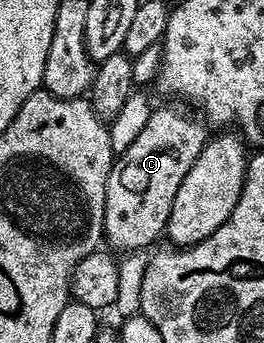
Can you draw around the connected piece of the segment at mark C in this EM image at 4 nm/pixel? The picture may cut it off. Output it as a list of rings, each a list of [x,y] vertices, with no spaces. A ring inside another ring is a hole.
[[[155,106],[148,123],[136,136],[136,141],[129,145],[126,152],[115,158],[112,169],[108,173],[108,185],[104,193],[104,229],[102,234],[105,242],[115,252],[144,251],[153,248],[159,238],[163,238],[166,222],[172,213],[172,201],[176,201],[176,189],[180,189],[180,181],[188,177],[188,169],[200,157],[202,146],[208,138],[208,127],[201,118],[189,115],[191,112],[185,106],[159,107]]]

